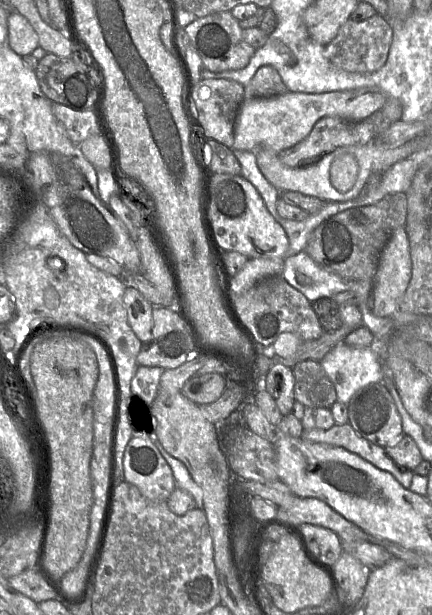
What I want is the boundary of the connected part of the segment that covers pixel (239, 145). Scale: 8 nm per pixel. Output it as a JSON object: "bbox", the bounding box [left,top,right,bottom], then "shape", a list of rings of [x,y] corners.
{"bbox":[232,88,387,154],"shape":[[[367,88],[320,94],[288,91],[269,98],[245,98],[235,120],[232,149],[255,153],[259,149],[267,149],[279,154],[306,138],[322,117],[338,117],[350,122],[363,121],[381,110],[387,100],[379,90]]]}

